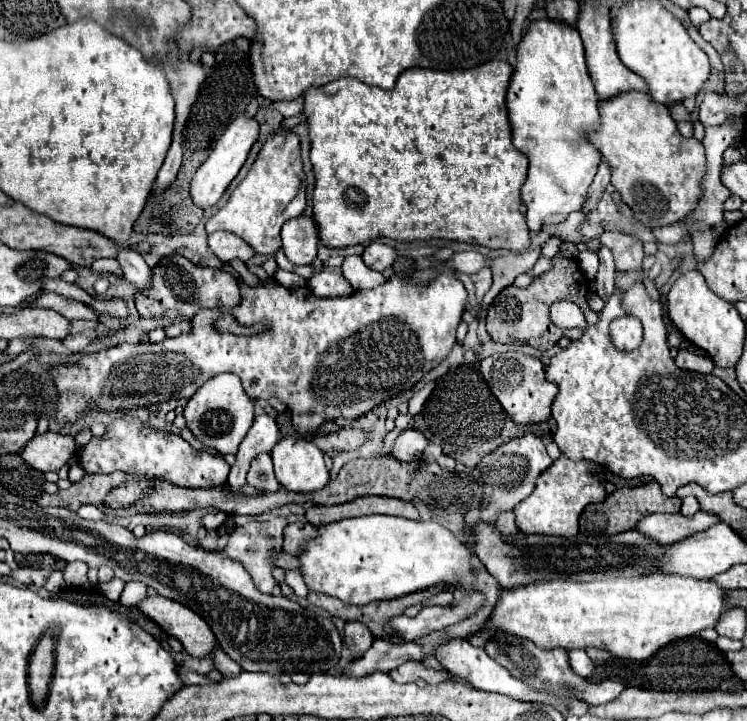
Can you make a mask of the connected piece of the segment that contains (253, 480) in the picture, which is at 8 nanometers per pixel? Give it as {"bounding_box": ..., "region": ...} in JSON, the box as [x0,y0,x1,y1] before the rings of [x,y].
{"bounding_box":[246,453,280,491],"region":[[[260,453],[258,457],[254,457],[254,461],[250,463],[246,481],[248,481],[248,485],[256,487],[258,491],[278,491],[280,489],[276,477],[274,477],[274,471],[272,471],[270,453]]]}

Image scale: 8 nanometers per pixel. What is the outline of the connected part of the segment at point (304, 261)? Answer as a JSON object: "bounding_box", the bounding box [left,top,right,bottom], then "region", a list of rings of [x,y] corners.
{"bounding_box":[282,217,318,265],"region":[[[296,217],[282,227],[282,251],[294,265],[310,265],[316,259],[318,231],[316,223],[306,217]]]}

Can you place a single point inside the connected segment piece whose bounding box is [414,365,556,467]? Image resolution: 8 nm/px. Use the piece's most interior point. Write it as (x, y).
(468, 428)

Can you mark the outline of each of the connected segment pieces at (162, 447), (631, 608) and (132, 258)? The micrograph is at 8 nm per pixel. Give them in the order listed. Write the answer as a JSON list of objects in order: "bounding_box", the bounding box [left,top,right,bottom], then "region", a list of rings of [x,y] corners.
[{"bounding_box":[78,417,230,509],"region":[[[124,417],[114,419],[104,437],[94,437],[88,445],[78,451],[78,463],[86,473],[110,473],[110,471],[124,471],[128,473],[128,481],[106,496],[105,503],[113,509],[129,507],[140,500],[155,479],[170,481],[178,487],[196,487],[206,489],[212,485],[224,485],[228,479],[230,465],[220,457],[206,451],[196,451],[188,441],[180,435],[154,429],[148,423]]]},{"bounding_box":[488,573,726,659],"region":[[[648,573],[642,577],[630,579],[596,579],[590,583],[574,583],[570,579],[554,579],[530,583],[526,587],[516,587],[502,591],[494,607],[494,617],[490,617],[488,627],[494,627],[504,633],[514,633],[534,641],[542,649],[586,649],[590,645],[606,649],[622,659],[648,659],[660,647],[676,639],[686,639],[698,635],[702,629],[714,629],[720,617],[726,613],[726,591],[716,585],[712,579],[694,579],[684,575],[666,575],[666,573]]]},{"bounding_box":[118,251,152,291],"region":[[[120,251],[118,253],[118,261],[120,267],[124,271],[124,279],[128,279],[132,285],[136,285],[140,291],[150,289],[150,281],[152,281],[152,269],[146,265],[146,261],[142,259],[140,253],[132,253],[132,251]]]}]

